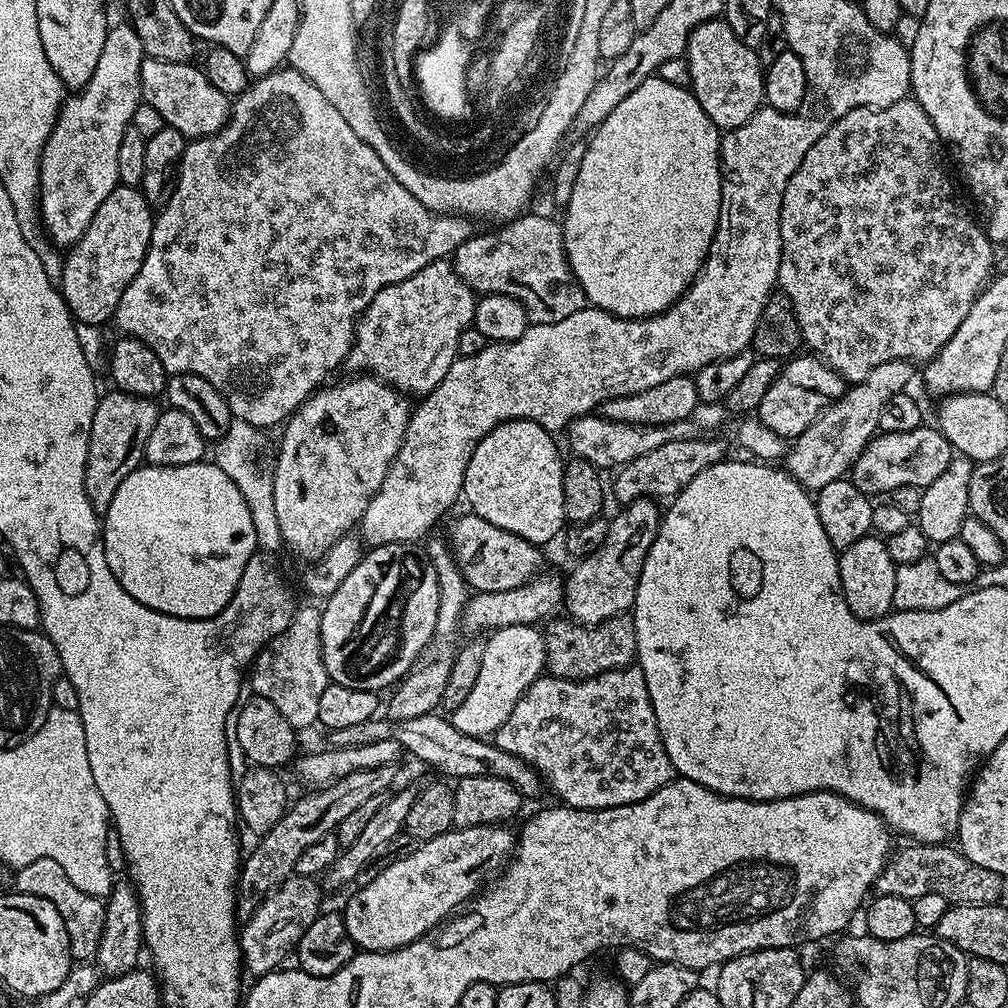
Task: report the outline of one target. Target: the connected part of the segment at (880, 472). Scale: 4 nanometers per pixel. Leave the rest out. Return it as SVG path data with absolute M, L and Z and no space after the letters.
M921 426L905 432L880 432L862 450L850 473L852 483L869 494L890 494L898 486L914 486L927 490L930 482L950 466L954 449L939 427Z

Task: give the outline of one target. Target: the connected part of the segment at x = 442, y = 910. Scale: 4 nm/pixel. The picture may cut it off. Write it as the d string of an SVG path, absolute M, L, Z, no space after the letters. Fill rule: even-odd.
M504 824L470 826L438 834L438 838L417 843L412 852L406 854L406 858L392 861L392 864L386 866L386 870L379 872L371 882L360 884L357 892L349 898L348 905L342 908L342 915L350 938L356 943L357 949L366 952L393 952L416 940L425 939L457 911L455 908L459 904L467 905L485 887L486 881L493 873L503 869L515 847L516 836L513 829L511 832Z

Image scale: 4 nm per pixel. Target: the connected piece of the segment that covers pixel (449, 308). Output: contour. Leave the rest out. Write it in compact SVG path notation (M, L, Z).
M447 259L422 266L418 274L386 286L374 294L370 306L366 306L364 313L357 319L347 367L352 367L351 371L356 374L375 376L377 380L392 385L397 392L403 392L409 397L427 396L435 390L438 382L442 382L442 378L446 378L446 370L450 370L450 366L458 359L458 338L462 338L462 330L473 327L477 299L477 293L472 291Z

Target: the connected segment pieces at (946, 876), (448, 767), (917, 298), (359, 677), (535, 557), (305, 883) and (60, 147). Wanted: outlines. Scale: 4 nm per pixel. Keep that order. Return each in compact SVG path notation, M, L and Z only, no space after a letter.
M919 842L911 846L913 848L904 848L900 853L897 851L885 864L883 872L874 885L879 895L897 896L914 901L922 898L922 894L938 894L941 898L946 898L949 905L994 904L1001 899L999 896L1002 877L994 874L994 870L986 870L986 866L978 866L970 862L965 858L964 853L955 847L947 843L921 844Z
M427 712L418 718L406 718L395 721L391 718L373 718L358 726L346 726L346 730L331 730L331 747L356 748L359 744L382 742L388 740L395 742L401 749L404 748L412 756L417 756L424 764L437 768L444 776L452 776L456 780L462 778L502 778L510 782L519 790L521 797L536 796L542 789L542 777L535 768L530 767L524 760L518 759L514 754L502 750L491 739L462 734L452 725L447 715Z
M905 98L894 102L885 108L855 108L842 118L835 120L806 150L806 158L794 170L790 182L786 182L786 190L782 193L782 214L780 215L780 233L782 234L782 254L776 279L779 291L790 298L794 306L794 314L798 318L798 326L802 330L804 344L829 368L837 372L849 385L860 384L875 368L884 362L907 360L909 362L927 362L932 360L954 338L954 332L970 314L970 308L984 291L985 284L993 275L992 251L994 245L988 239L988 233L983 227L976 225L974 217L968 213L968 208L956 197L952 189L952 180L944 169L944 156L940 153L942 141L938 130L934 130L934 122L917 104L915 99Z
M415 543L375 545L365 551L358 566L346 574L342 586L323 601L320 614L322 658L331 683L379 693L380 688L391 689L403 680L419 661L438 622L438 578L432 561L416 548L419 547Z
M475 514L467 515L460 516L453 522L446 540L469 589L476 592L501 592L514 590L536 579L541 571L541 549L537 545L518 534L510 534L510 530L502 530L486 522L486 518Z
M293 874L287 880L280 883L280 887L272 892L262 902L262 906L258 906L256 912L251 913L247 918L248 925L241 927L238 932L240 941L240 954L242 957L242 968L245 973L248 972L252 978L265 976L267 972L277 971L285 963L284 959L291 957L296 951L296 944L302 938L302 934L306 934L306 930L310 930L310 922L314 922L322 911L320 905L320 888L316 885L317 881L311 876L301 876Z
M113 23L106 34L106 46L98 57L98 66L90 82L82 89L73 91L60 106L56 124L50 138L42 150L40 159L40 195L38 197L38 219L47 239L57 246L71 246L86 234L86 226L98 214L98 206L110 198L110 194L120 184L118 174L118 150L122 146L122 134L130 127L134 110L142 103L140 94L140 71L146 59L142 38L131 23Z

